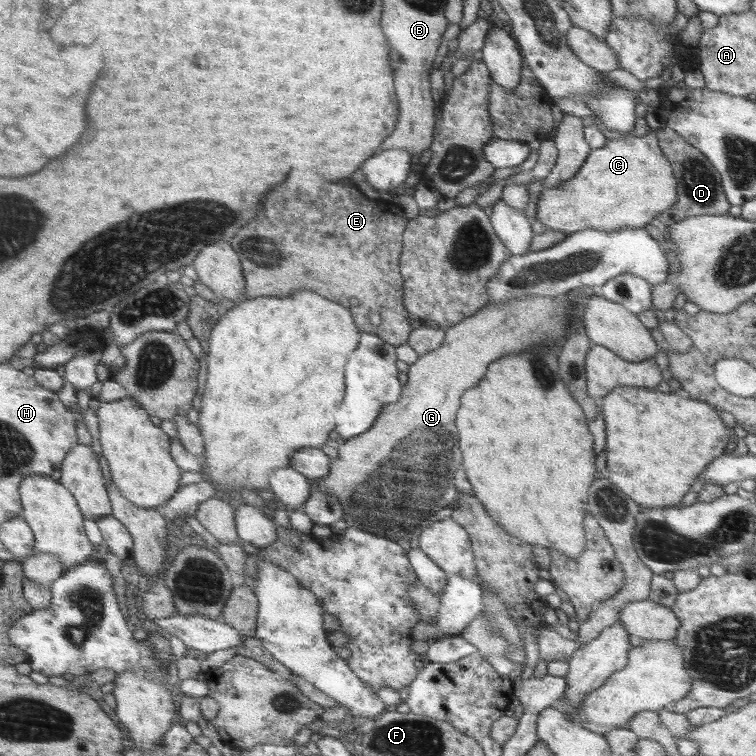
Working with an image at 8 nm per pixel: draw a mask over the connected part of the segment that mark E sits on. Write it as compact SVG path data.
M292 170L292 178L288 178L288 182L284 182L284 186L276 186L276 190L272 190L272 194L268 194L264 202L266 202L268 210L260 216L260 220L252 222L252 226L244 226L244 229L240 230L240 234L236 238L232 238L231 247L234 248L239 254L239 259L242 260L242 270L247 281L247 294L244 294L244 300L266 296L290 296L290 294L300 292L300 290L312 290L316 294L324 294L324 298L332 298L332 302L344 302L344 306L348 306L348 310L352 310L358 330L378 335L380 339L391 342L392 346L399 347L407 344L410 334L415 330L413 324L411 324L410 316L412 314L407 310L406 303L403 301L403 285L406 283L403 279L401 265L403 233L407 229L407 223L409 222L407 218L390 212L387 208L389 202L368 200L360 193L358 186L351 179L336 182L326 180L324 182L320 176L316 176L314 172L308 172L308 170Z

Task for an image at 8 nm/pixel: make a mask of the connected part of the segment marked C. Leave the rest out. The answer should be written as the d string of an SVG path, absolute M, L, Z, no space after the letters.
M654 107L646 109L645 120L651 130L640 137L609 137L604 146L591 150L574 178L559 188L543 191L537 209L538 221L547 229L564 232L567 236L588 229L615 232L623 227L645 228L679 202L674 167L659 146L656 134L662 126L659 111Z

